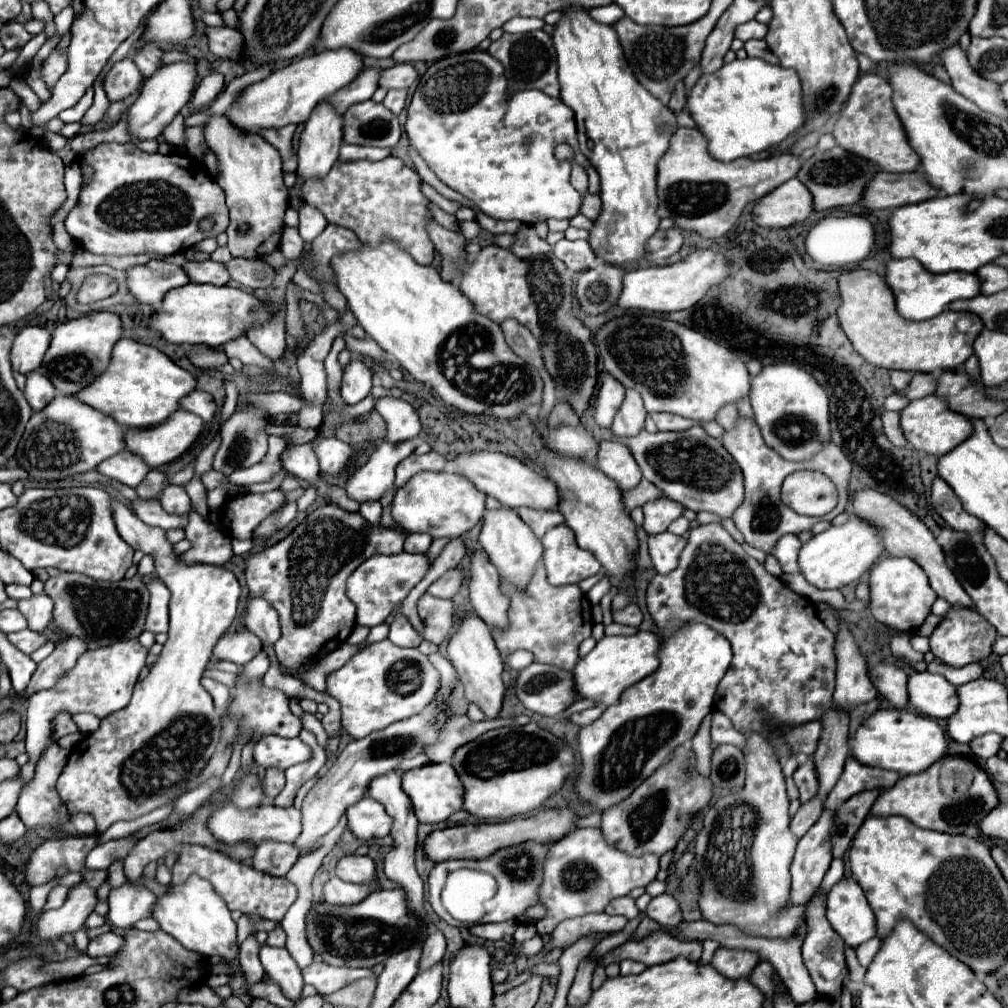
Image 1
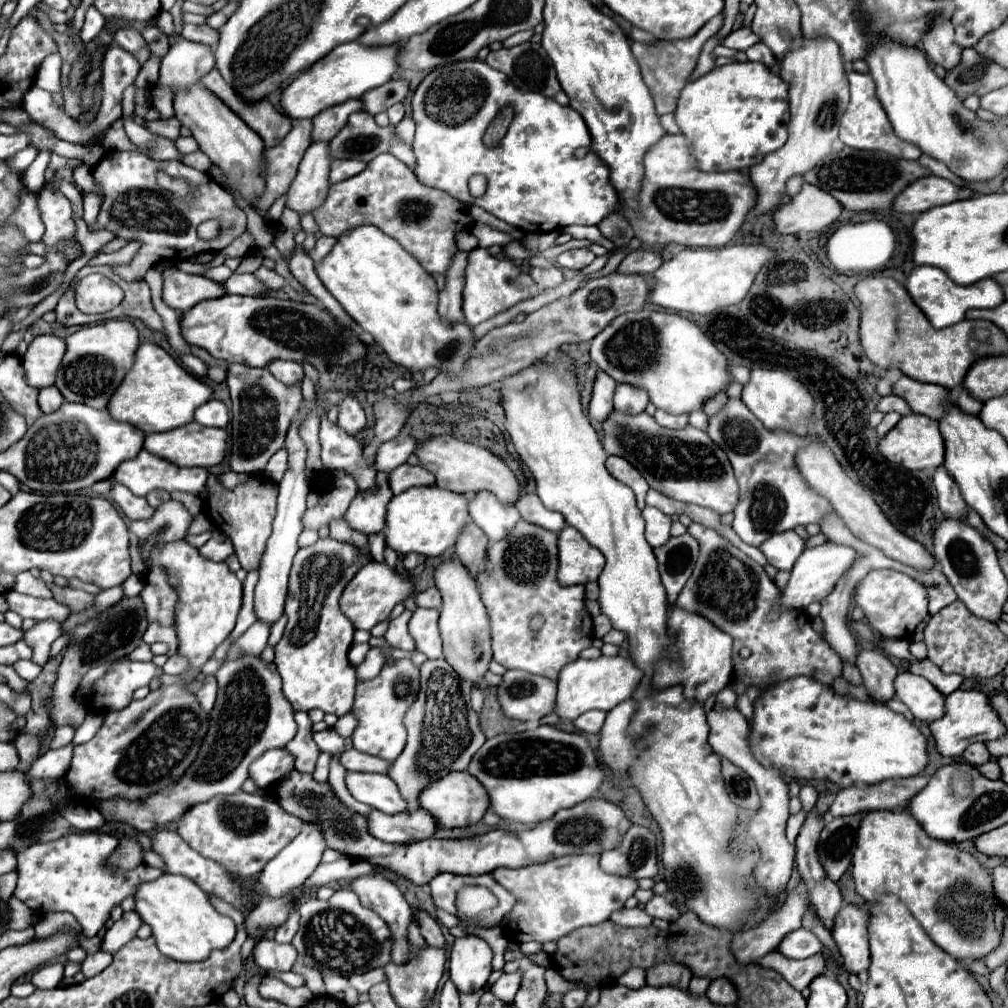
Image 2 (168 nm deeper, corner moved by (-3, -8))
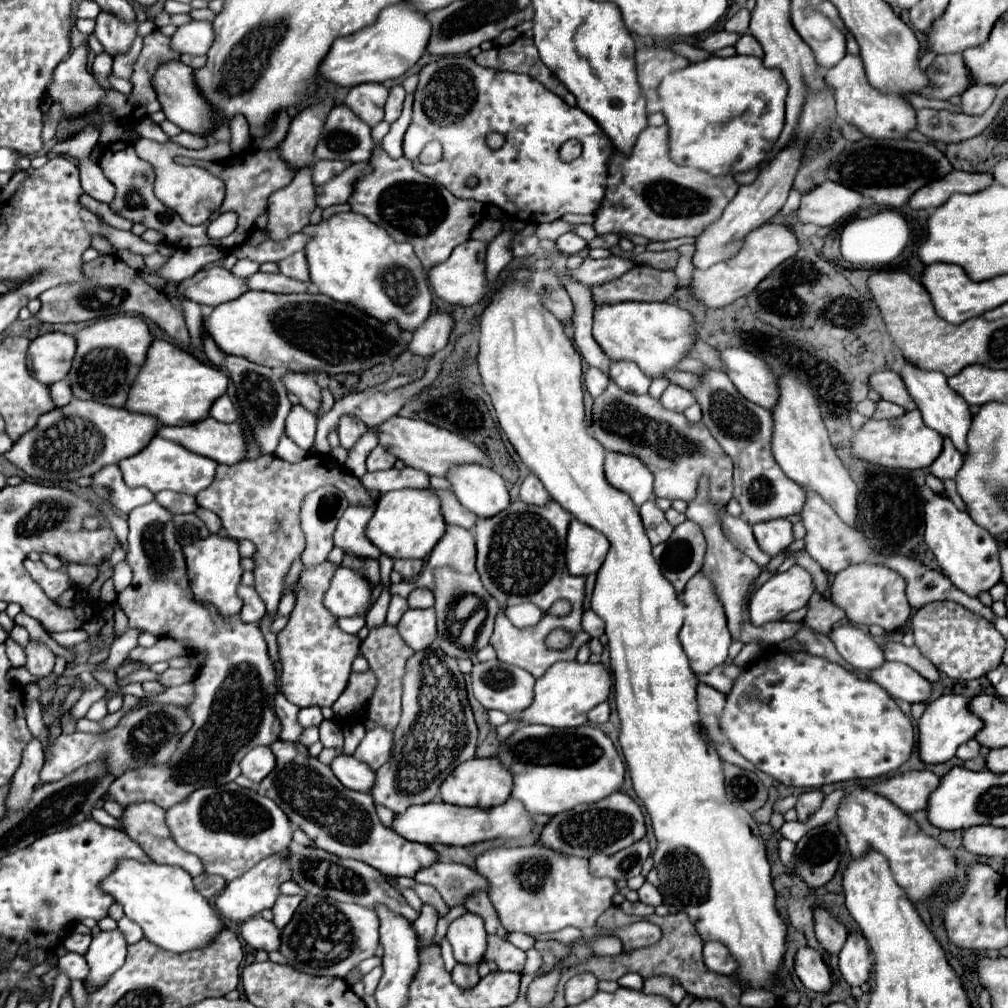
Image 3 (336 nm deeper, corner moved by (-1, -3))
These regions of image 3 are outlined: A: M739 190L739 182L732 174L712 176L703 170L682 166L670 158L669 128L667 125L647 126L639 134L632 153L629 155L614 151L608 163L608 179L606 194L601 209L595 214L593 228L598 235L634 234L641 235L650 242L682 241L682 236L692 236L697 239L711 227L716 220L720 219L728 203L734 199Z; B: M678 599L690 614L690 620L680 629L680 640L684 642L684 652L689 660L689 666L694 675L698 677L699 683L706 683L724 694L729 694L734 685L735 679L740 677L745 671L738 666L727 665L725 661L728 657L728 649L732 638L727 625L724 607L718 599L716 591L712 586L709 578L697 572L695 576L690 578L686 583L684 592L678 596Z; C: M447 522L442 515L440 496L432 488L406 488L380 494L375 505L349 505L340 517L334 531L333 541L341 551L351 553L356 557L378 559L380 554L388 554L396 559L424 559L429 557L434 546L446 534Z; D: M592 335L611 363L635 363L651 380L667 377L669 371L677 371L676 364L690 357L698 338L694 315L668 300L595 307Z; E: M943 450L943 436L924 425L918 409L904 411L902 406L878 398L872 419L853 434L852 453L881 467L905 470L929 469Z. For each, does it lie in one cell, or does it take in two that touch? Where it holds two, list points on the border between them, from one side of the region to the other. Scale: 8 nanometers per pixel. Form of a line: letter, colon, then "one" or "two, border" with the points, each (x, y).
A: one
B: two, border (724, 663), (710, 670), (697, 676)
C: two, border (375, 505), (374, 511), (365, 526), (365, 535), (379, 549), (380, 553)
D: one
E: two, border (905, 413), (896, 417), (872, 419)

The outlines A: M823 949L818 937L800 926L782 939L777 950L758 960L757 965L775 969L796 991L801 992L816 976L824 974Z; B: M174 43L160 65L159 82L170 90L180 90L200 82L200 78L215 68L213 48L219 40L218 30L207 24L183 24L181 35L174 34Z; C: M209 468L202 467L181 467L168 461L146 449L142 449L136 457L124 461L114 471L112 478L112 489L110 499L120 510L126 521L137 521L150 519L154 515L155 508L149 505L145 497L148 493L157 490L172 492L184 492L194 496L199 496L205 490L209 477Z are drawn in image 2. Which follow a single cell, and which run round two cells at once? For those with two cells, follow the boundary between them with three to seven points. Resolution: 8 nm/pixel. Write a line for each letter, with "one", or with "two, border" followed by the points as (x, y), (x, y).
A: two, border (777, 949), (787, 958), (799, 959), (821, 953)
B: two, border (180, 36), (207, 44), (212, 48)
C: two, border (112, 480), (114, 479), (124, 484), (135, 494), (144, 498)

